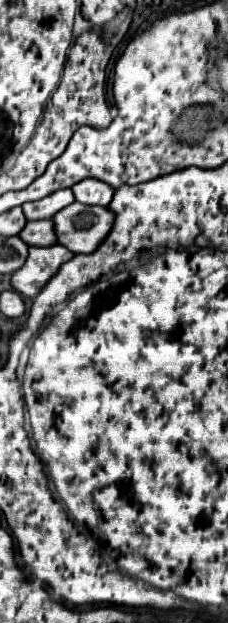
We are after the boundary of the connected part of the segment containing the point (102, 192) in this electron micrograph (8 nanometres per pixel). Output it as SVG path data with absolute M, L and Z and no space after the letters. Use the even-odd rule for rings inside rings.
M85 179L73 185L75 199L85 205L103 205L107 207L109 201L113 199L113 187L97 181L97 179Z

